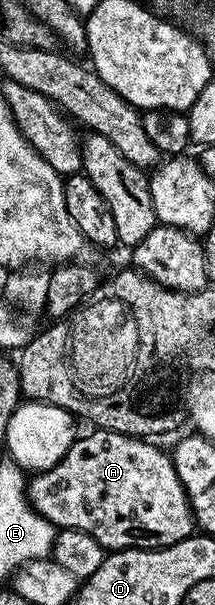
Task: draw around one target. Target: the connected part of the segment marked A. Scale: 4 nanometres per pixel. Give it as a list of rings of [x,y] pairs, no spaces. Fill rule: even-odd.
[[[101,429],[91,430],[91,435],[75,438],[74,443],[68,449],[68,453],[64,453],[64,457],[56,465],[52,465],[47,471],[37,472],[29,480],[28,483],[28,498],[35,509],[41,513],[42,516],[53,523],[55,528],[65,529],[71,527],[77,531],[88,533],[92,537],[96,537],[96,541],[103,549],[110,551],[129,551],[131,549],[157,549],[160,547],[171,547],[173,543],[179,543],[185,539],[190,538],[195,534],[196,524],[194,522],[194,513],[190,509],[190,502],[186,496],[184,485],[180,481],[180,477],[174,468],[173,458],[169,454],[166,455],[158,447],[153,447],[153,442],[147,441],[142,437],[135,437],[132,435],[121,435],[115,431],[104,431]]]

